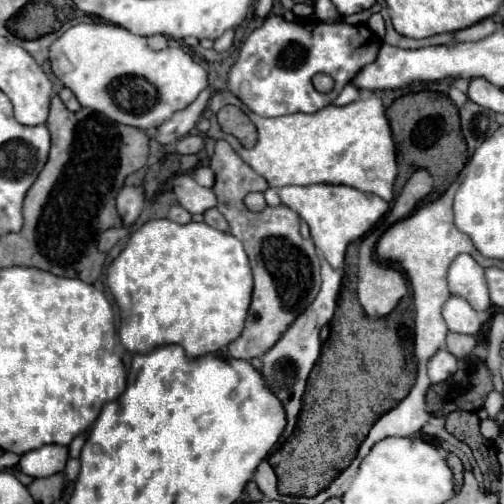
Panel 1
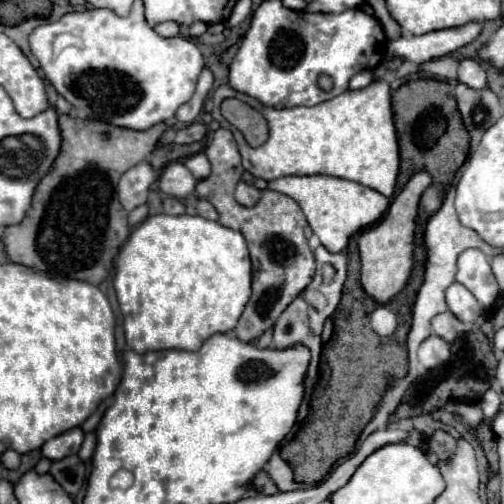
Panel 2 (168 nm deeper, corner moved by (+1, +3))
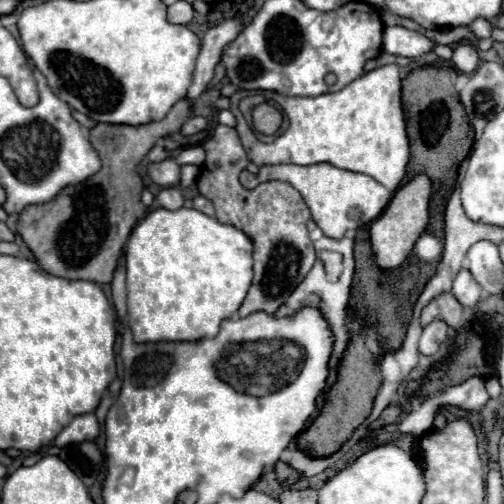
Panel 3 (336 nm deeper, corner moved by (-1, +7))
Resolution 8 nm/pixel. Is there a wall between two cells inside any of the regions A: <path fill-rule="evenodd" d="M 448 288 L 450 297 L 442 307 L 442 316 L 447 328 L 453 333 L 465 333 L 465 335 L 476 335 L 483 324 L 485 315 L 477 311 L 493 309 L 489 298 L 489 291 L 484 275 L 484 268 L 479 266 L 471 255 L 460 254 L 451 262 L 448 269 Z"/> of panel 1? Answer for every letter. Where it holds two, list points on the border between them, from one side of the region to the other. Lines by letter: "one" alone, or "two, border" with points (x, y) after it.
A: two, border (450, 295), (461, 296), (476, 311)

